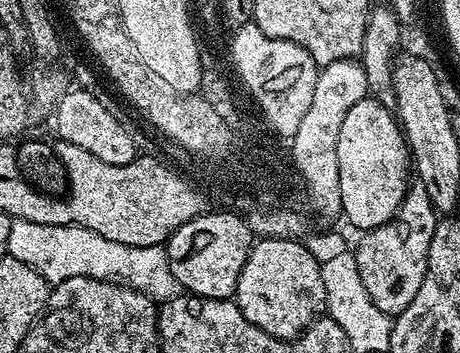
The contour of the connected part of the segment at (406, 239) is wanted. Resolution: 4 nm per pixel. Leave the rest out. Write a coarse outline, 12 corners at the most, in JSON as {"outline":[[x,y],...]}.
{"outline":[[410,182],[355,254],[367,296],[395,317],[419,293],[439,212]]}

